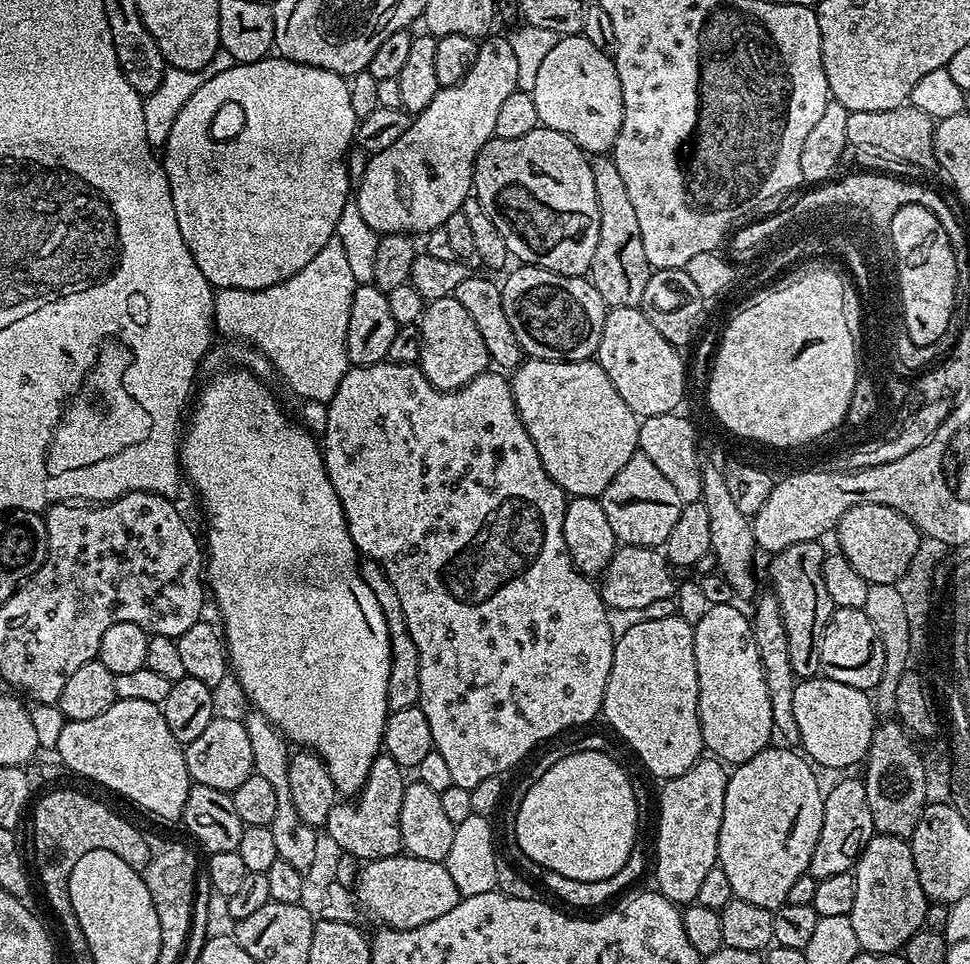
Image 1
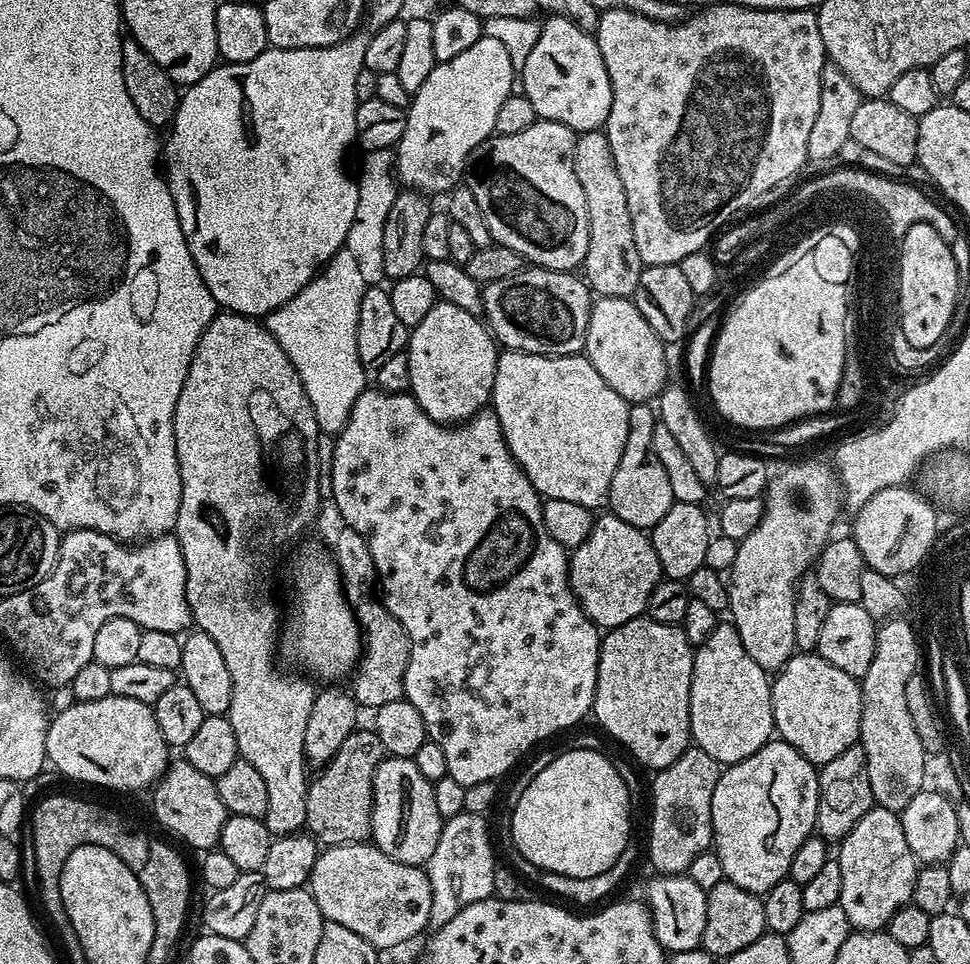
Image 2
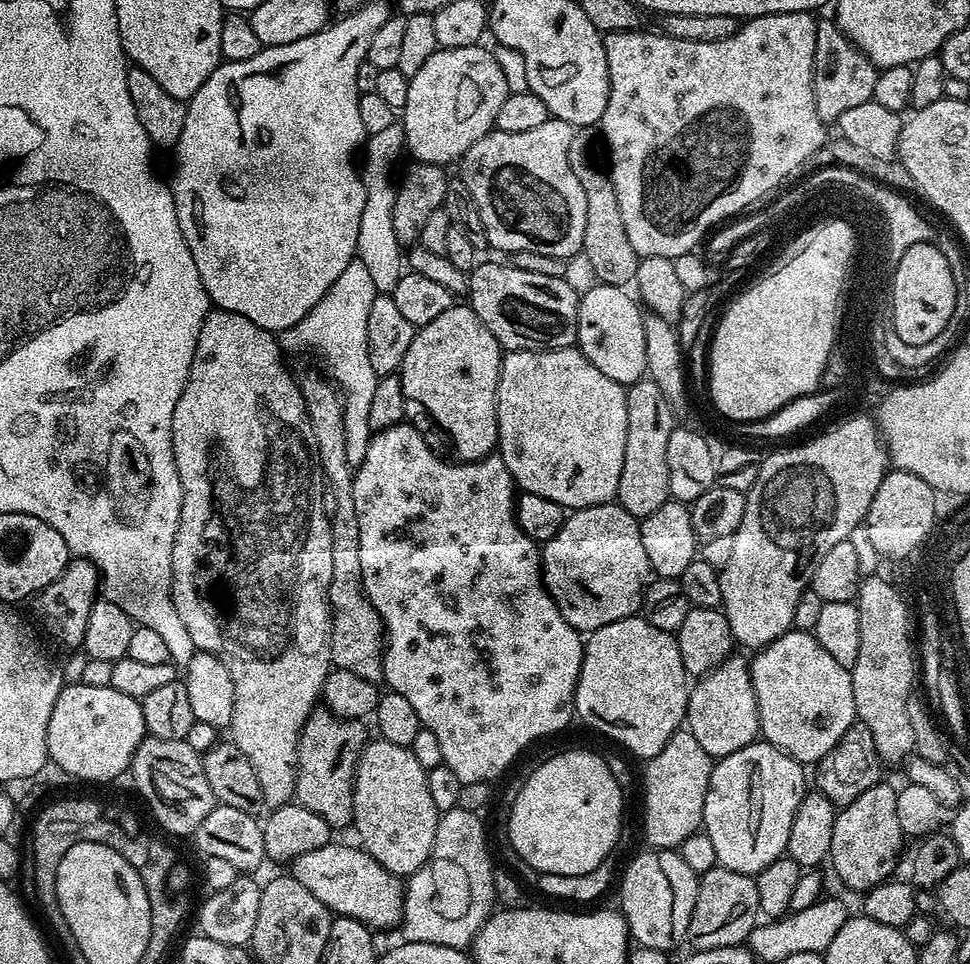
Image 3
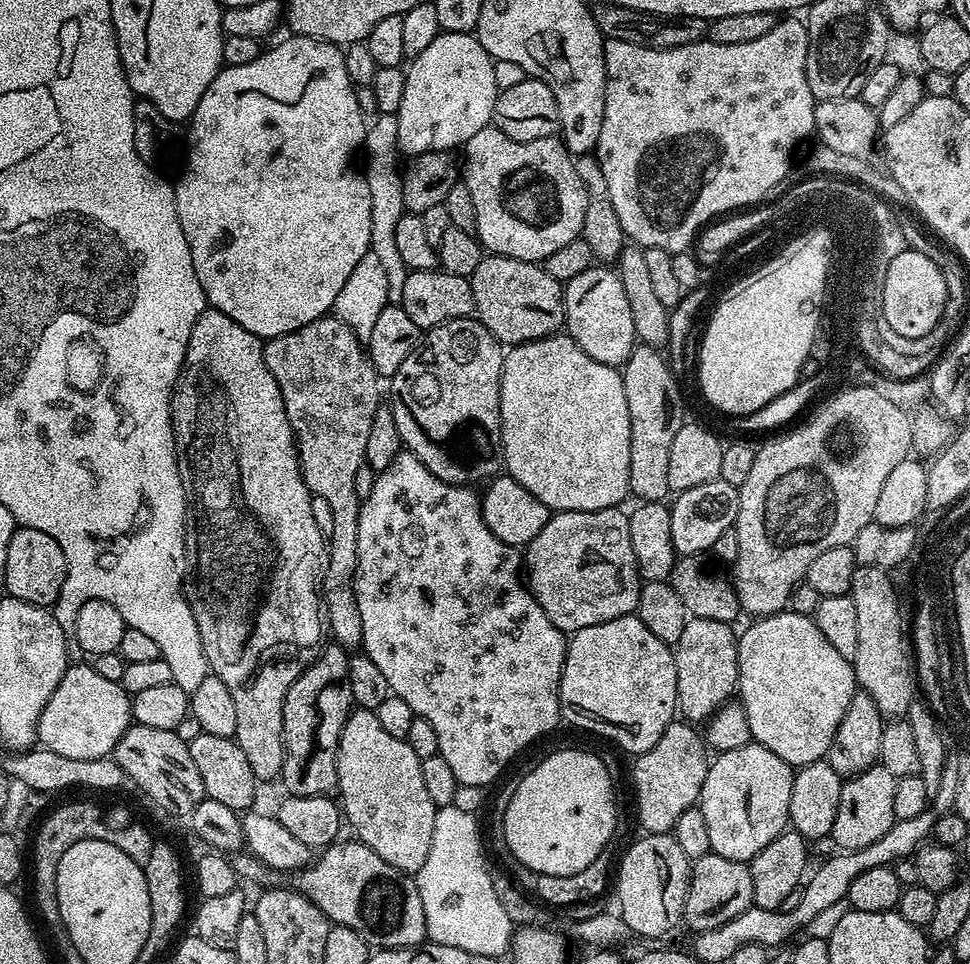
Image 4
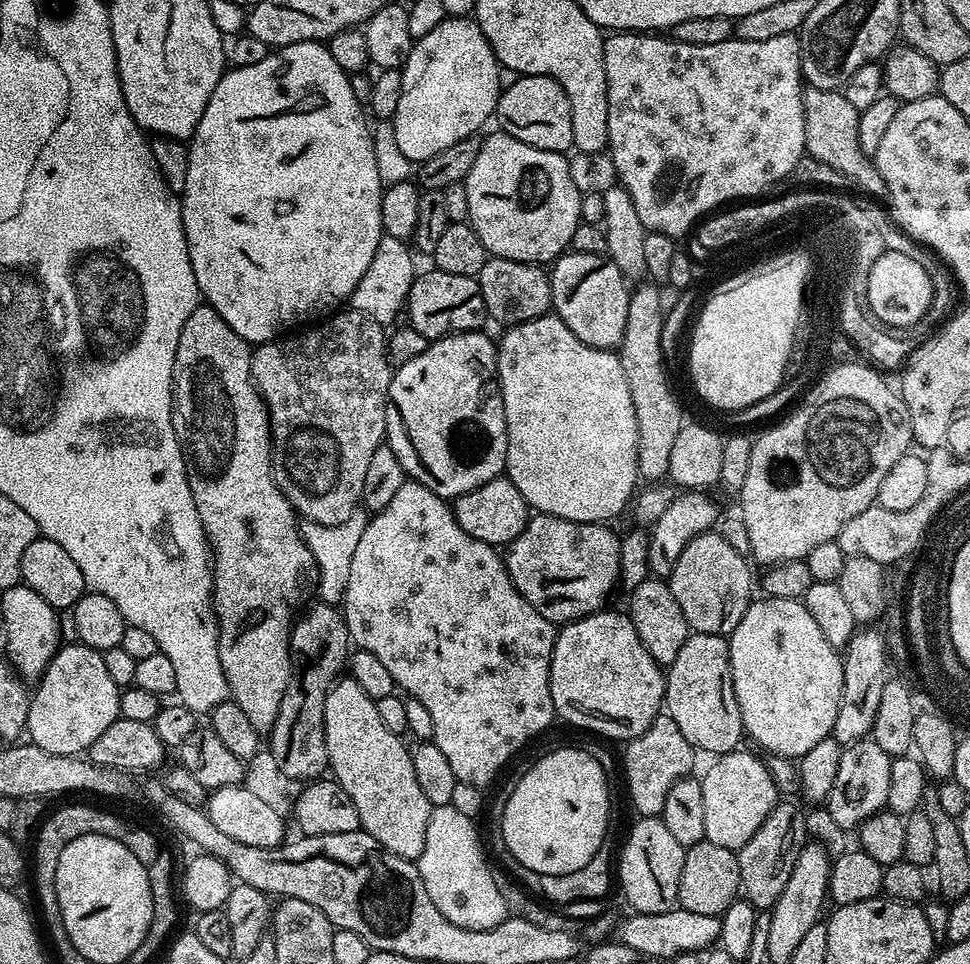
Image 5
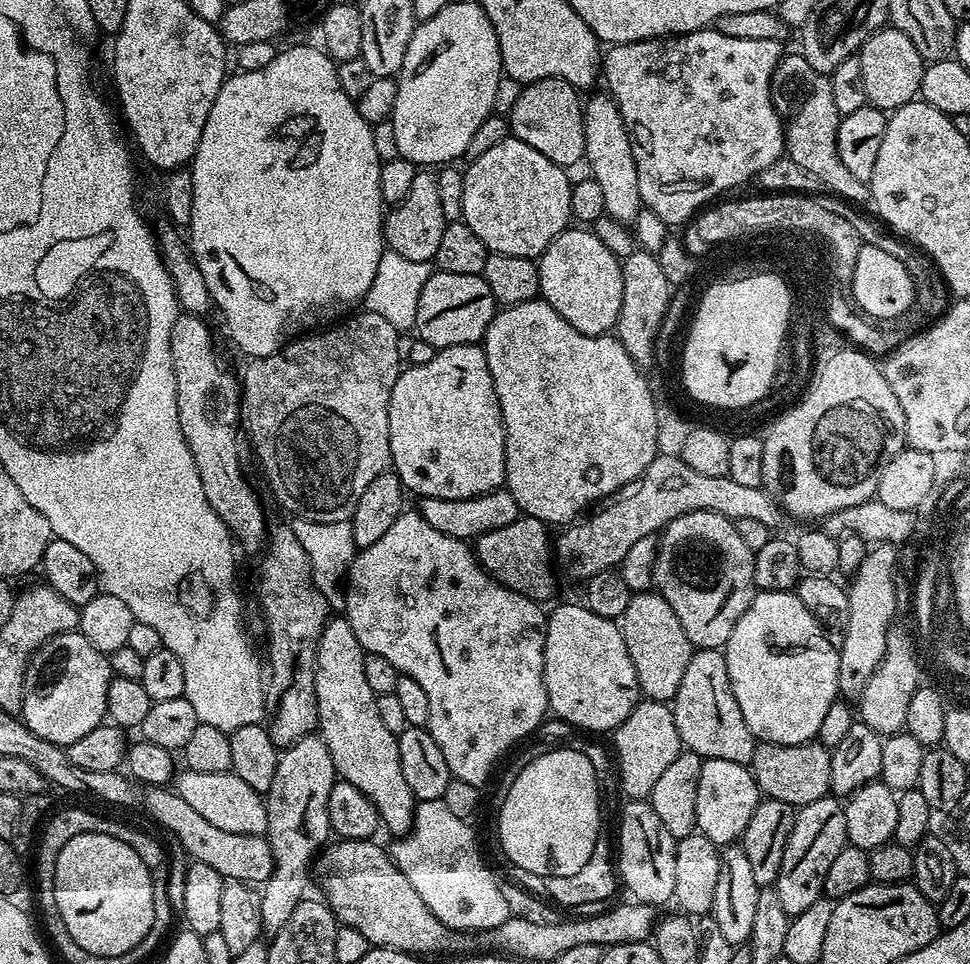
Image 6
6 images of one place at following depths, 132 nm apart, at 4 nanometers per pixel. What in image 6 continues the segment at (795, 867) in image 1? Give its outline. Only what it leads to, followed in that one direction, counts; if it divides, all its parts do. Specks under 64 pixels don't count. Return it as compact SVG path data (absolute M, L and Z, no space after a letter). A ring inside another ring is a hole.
M726 759L704 760L698 778L697 829L718 846L735 845L743 837L761 799L760 788L747 765Z

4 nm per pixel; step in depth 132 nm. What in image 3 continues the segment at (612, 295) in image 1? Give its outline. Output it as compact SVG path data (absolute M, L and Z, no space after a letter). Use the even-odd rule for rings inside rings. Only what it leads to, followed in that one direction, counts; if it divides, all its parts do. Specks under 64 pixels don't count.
M595 127L577 128L573 131L568 157L574 174L578 174L578 182L582 182L582 190L586 190L586 230L582 256L588 259L588 268L596 275L595 279L599 283L631 285L635 281L641 257L637 256L634 246L630 246L630 238L626 238L622 210L618 210L618 194L606 167L602 144Z

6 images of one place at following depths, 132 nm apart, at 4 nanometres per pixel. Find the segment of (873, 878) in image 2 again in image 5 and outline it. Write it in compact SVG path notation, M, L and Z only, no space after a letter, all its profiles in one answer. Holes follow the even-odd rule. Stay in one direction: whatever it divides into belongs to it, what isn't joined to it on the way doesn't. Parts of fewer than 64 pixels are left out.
M870 738L856 740L841 751L840 761L838 762L838 774L834 774L833 788L829 790L826 799L828 816L838 827L856 830L871 816L885 811L888 795L890 794L890 766L892 762L893 757L888 756L886 750L882 750L882 746L878 746L878 742L874 742Z

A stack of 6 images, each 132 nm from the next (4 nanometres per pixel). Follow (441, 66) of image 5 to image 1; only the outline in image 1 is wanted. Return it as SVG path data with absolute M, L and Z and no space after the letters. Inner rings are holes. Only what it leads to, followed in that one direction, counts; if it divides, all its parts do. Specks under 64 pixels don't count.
M489 35L480 44L467 74L456 84L440 87L438 94L434 94L430 101L430 106L415 113L409 128L392 146L381 153L369 155L362 178L354 188L354 202L358 206L358 214L362 214L366 226L370 226L372 232L427 234L435 228L442 228L450 214L463 209L465 200L469 199L473 191L472 165L476 162L476 156L484 143L495 137L494 121L498 118L502 101L517 91L518 62L514 62L513 58L514 50L510 50L510 42L503 35Z

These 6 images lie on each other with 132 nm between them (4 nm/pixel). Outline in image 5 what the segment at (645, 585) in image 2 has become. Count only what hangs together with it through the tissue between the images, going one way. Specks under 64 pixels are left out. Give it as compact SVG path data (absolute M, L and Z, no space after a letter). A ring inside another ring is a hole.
M536 514L529 519L526 530L522 530L522 534L518 534L518 538L514 538L514 542L507 545L506 551L503 553L504 564L508 568L508 573L514 582L514 586L520 591L522 598L526 598L526 602L530 602L530 606L534 606L534 610L538 610L538 614L542 614L542 618L546 618L554 626L563 626L567 624L569 620L581 620L584 616L589 616L590 614L601 611L601 609L607 605L604 603L607 602L608 595L614 590L617 591L620 578L621 537L619 535L615 536L608 528L611 527L609 527L607 523L587 524L586 522L570 522L566 518Z

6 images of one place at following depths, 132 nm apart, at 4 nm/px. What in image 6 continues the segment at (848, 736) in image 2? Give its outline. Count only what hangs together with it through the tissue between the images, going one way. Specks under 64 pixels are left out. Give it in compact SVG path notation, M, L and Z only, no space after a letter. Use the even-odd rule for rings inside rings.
M757 591L722 651L732 693L757 741L806 744L819 737L822 718L838 700L840 654L795 591Z

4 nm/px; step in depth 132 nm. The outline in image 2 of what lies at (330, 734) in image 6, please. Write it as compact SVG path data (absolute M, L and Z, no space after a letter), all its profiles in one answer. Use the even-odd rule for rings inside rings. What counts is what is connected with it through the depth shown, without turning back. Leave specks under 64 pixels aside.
M388 756L374 774L372 783L371 843L394 862L427 865L438 846L445 819L438 814L434 802L433 781L422 778L415 759L406 756Z

